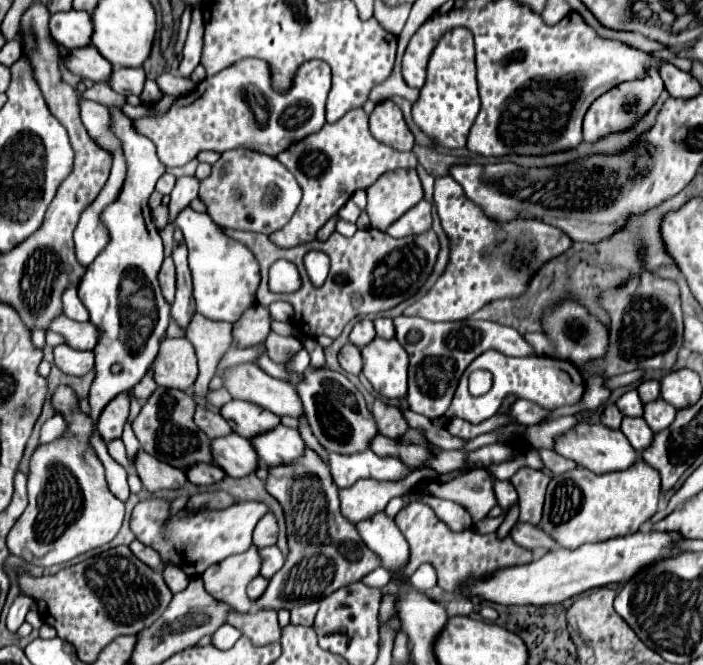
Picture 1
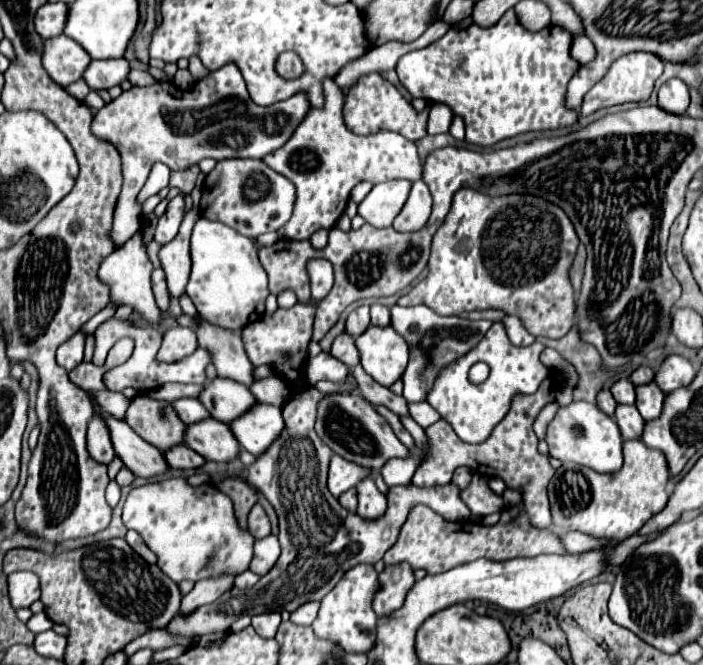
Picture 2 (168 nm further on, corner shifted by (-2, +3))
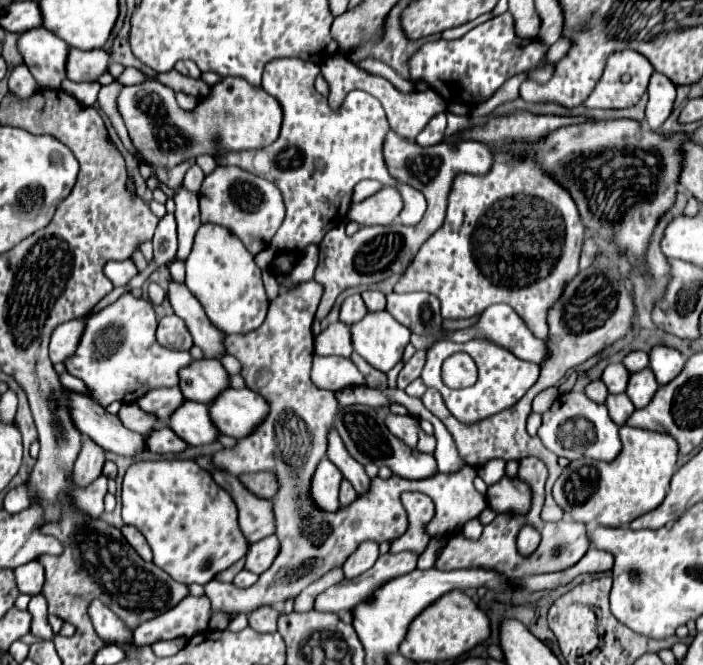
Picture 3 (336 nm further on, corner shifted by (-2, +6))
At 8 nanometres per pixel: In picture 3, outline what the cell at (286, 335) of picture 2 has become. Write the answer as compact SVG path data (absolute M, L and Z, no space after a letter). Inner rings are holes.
M314 280L296 284L290 290L278 294L268 308L264 324L248 334L230 334L224 338L226 352L238 358L242 364L242 378L246 388L262 394L270 406L270 414L254 434L238 438L232 448L222 448L214 454L214 466L228 470L230 474L272 470L278 476L280 490L274 498L276 514L276 536L282 544L280 554L274 564L258 578L250 588L236 588L234 584L224 584L212 580L204 586L206 596L212 602L212 612L222 610L228 614L250 614L260 606L272 606L288 598L298 596L308 584L316 582L334 566L342 566L346 558L364 540L396 540L408 530L408 514L400 502L404 492L422 492L432 498L436 512L426 526L430 536L446 536L478 516L488 504L486 496L480 494L472 480L476 478L476 468L464 466L454 474L436 474L426 480L404 480L400 476L382 480L372 478L370 490L358 496L350 506L340 508L334 514L320 512L310 500L310 478L318 462L326 456L326 434L332 426L334 414L338 412L336 392L322 390L312 384L310 368L314 356L314 336L312 320L322 296L322 286Z

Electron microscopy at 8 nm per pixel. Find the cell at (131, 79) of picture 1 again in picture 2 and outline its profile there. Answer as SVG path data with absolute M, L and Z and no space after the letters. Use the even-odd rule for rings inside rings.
M104 59L92 61L84 73L84 81L90 89L110 89L128 79L130 63L126 59Z

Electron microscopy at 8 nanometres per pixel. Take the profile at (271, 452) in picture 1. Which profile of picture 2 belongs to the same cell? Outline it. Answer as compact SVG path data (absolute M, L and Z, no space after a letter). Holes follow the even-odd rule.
M258 403L254 409L250 409L250 413L244 413L232 421L230 429L234 431L240 445L258 457L276 441L278 433L282 433L282 411L274 405Z

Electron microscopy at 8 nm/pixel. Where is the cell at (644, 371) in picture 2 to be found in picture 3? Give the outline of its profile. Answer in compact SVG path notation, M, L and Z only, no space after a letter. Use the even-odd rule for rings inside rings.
M642 350L630 352L630 354L624 356L624 366L628 368L628 372L638 372L638 370L648 366L648 354L642 352Z

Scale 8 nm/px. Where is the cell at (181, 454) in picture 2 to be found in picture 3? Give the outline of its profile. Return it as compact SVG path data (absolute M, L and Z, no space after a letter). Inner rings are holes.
M164 426L164 428L150 432L150 436L146 436L146 448L158 454L182 452L186 448L186 442L182 442L182 438L178 438L168 426Z

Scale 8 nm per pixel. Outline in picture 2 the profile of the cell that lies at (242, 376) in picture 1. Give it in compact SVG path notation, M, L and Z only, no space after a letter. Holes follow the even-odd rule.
M202 323L198 331L198 343L212 353L218 377L238 381L246 387L252 387L252 383L258 381L254 377L254 365L242 347L240 335Z

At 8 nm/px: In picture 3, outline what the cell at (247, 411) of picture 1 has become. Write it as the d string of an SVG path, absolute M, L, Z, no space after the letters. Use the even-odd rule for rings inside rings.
M216 358L190 362L180 370L180 390L186 400L210 404L228 386L228 372Z

